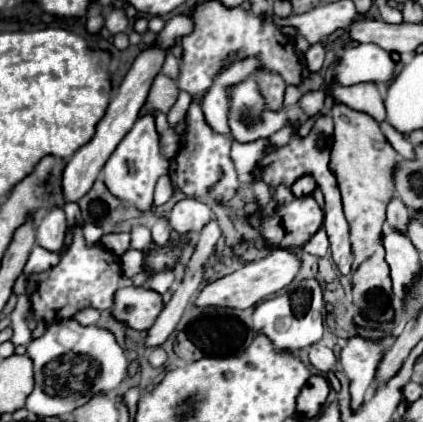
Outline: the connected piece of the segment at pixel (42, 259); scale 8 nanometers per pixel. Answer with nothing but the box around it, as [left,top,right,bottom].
[25,247,57,275]

